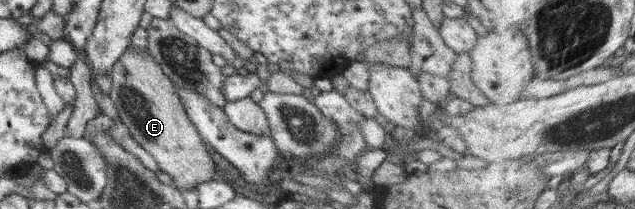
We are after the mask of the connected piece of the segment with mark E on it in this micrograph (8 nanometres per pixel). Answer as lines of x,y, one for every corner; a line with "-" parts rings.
128,47
112,67
111,81
111,92
108,95
117,108
118,118
127,125
135,142
153,156
158,168
163,173
170,175
173,179
173,186
178,190
182,187
191,189
200,183
214,180
213,175
216,166
205,148
203,139
191,123
184,105
177,95
173,81
163,73
161,66
147,50
142,51
142,49

